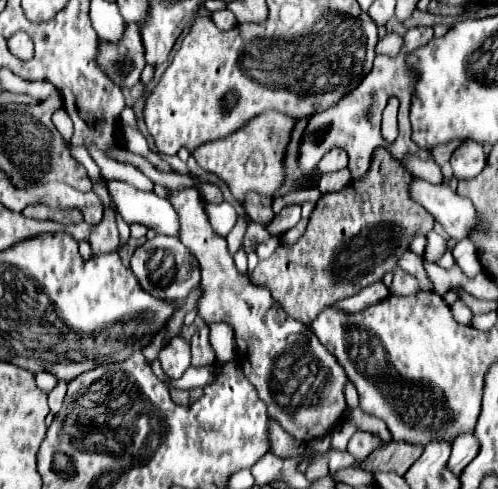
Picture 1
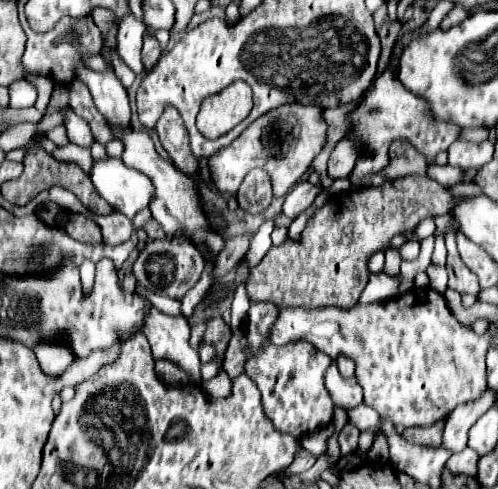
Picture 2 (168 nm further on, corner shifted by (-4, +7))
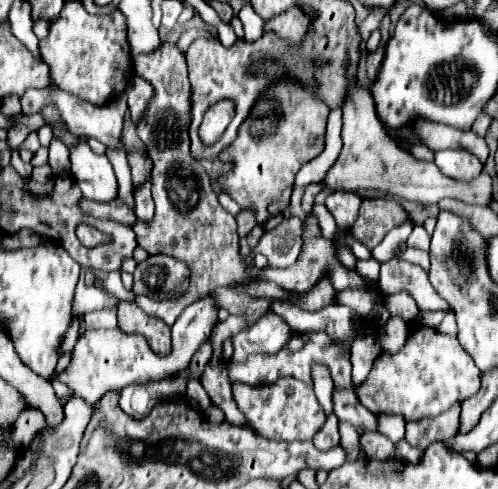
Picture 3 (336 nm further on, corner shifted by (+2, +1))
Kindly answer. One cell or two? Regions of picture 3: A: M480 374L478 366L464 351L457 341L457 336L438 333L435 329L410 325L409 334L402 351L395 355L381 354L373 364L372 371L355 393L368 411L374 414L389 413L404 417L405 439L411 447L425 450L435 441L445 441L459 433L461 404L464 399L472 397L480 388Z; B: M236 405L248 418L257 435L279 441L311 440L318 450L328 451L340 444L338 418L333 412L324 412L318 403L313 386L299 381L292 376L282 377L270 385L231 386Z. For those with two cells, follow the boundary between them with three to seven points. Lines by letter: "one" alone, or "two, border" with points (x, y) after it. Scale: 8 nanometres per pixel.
A: two, border (460, 404), (455, 403), (436, 416), (410, 419), (406, 423)
B: two, border (327, 413), (320, 426), (311, 439)

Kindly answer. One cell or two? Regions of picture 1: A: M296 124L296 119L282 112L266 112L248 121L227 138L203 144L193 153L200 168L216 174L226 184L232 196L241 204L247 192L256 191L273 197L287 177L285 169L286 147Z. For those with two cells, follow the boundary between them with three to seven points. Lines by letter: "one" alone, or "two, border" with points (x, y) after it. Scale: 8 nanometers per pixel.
A: one

